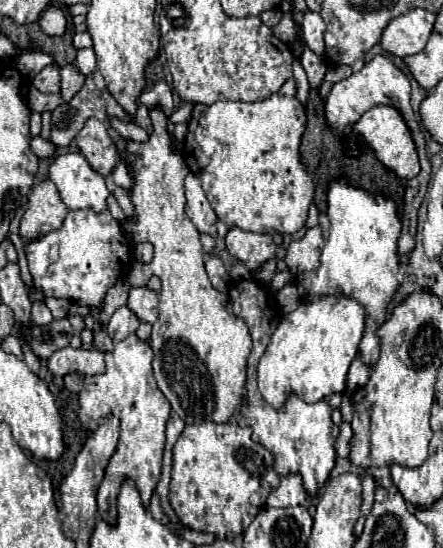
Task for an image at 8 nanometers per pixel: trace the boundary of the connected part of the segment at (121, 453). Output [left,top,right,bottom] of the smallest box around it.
[79,333,171,525]

